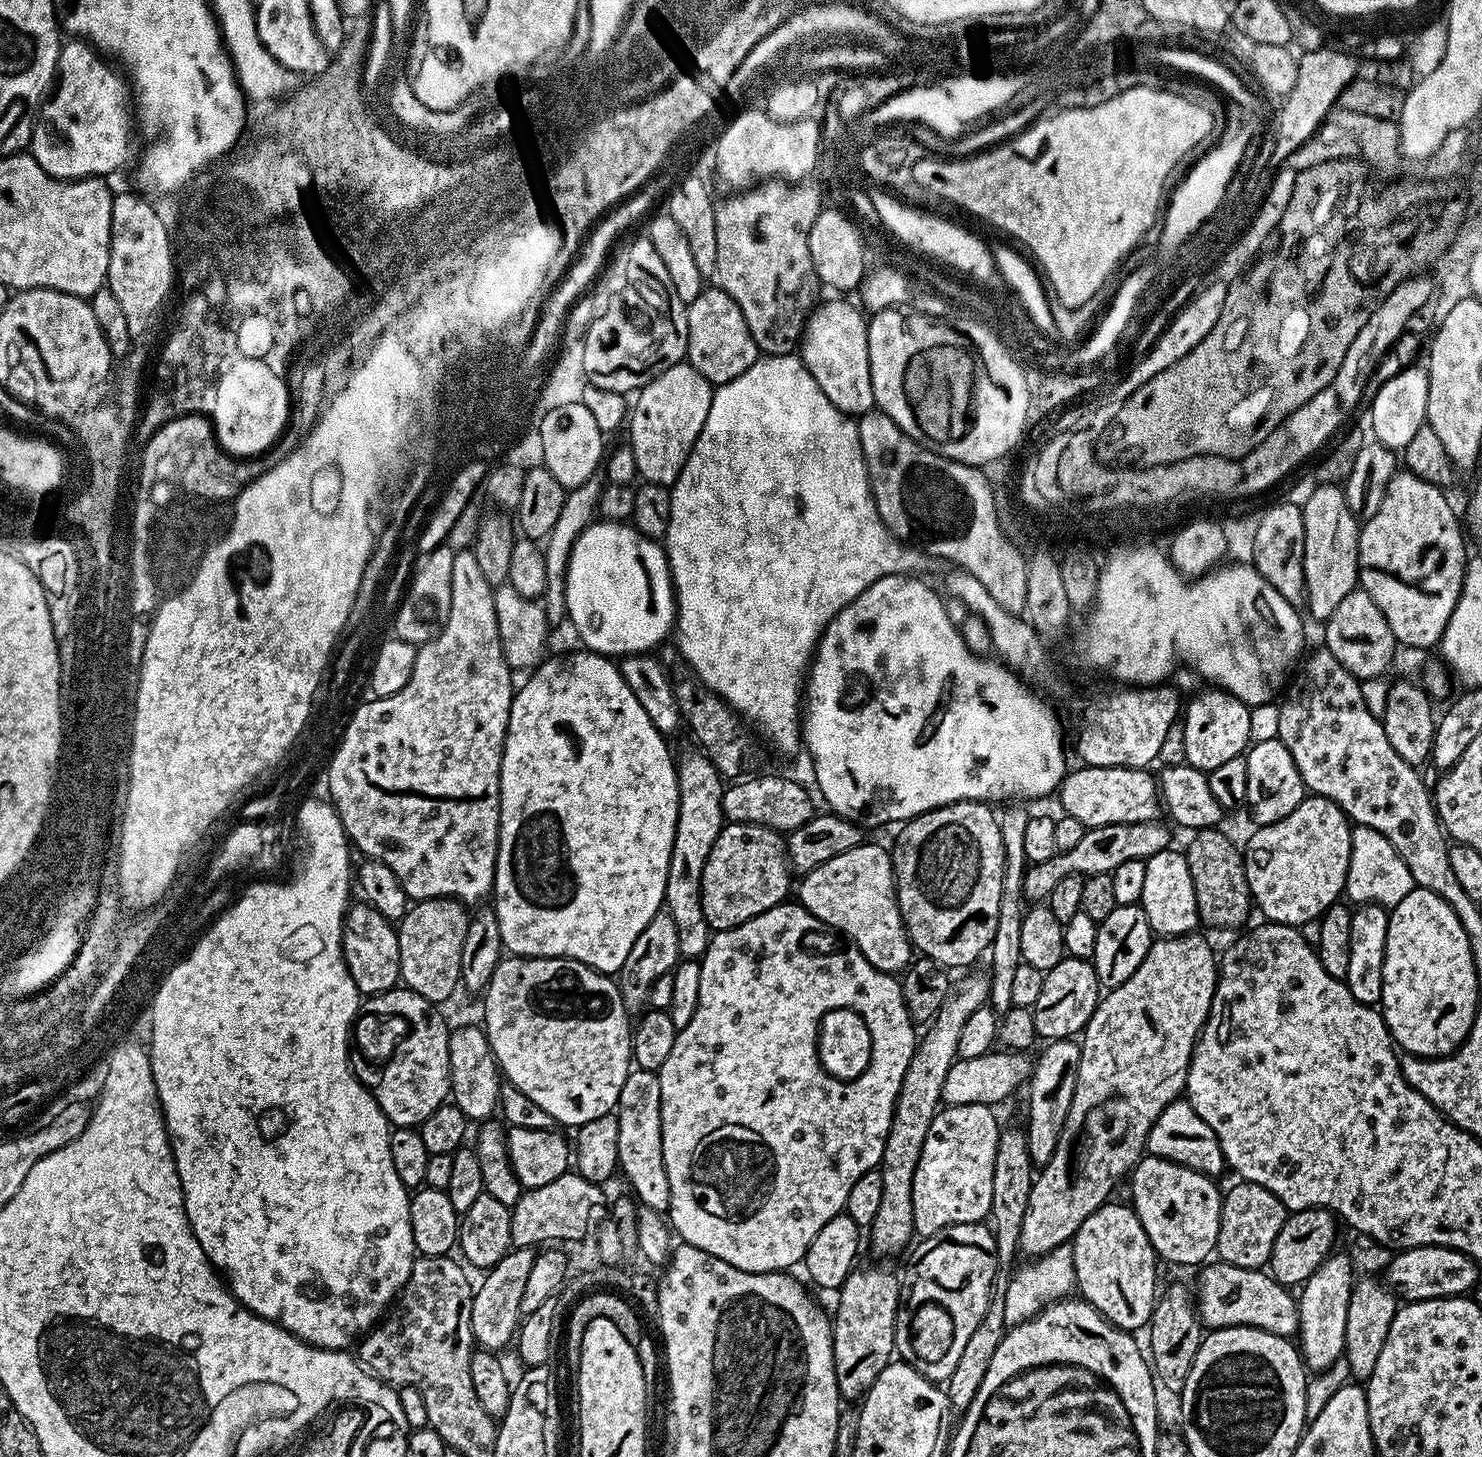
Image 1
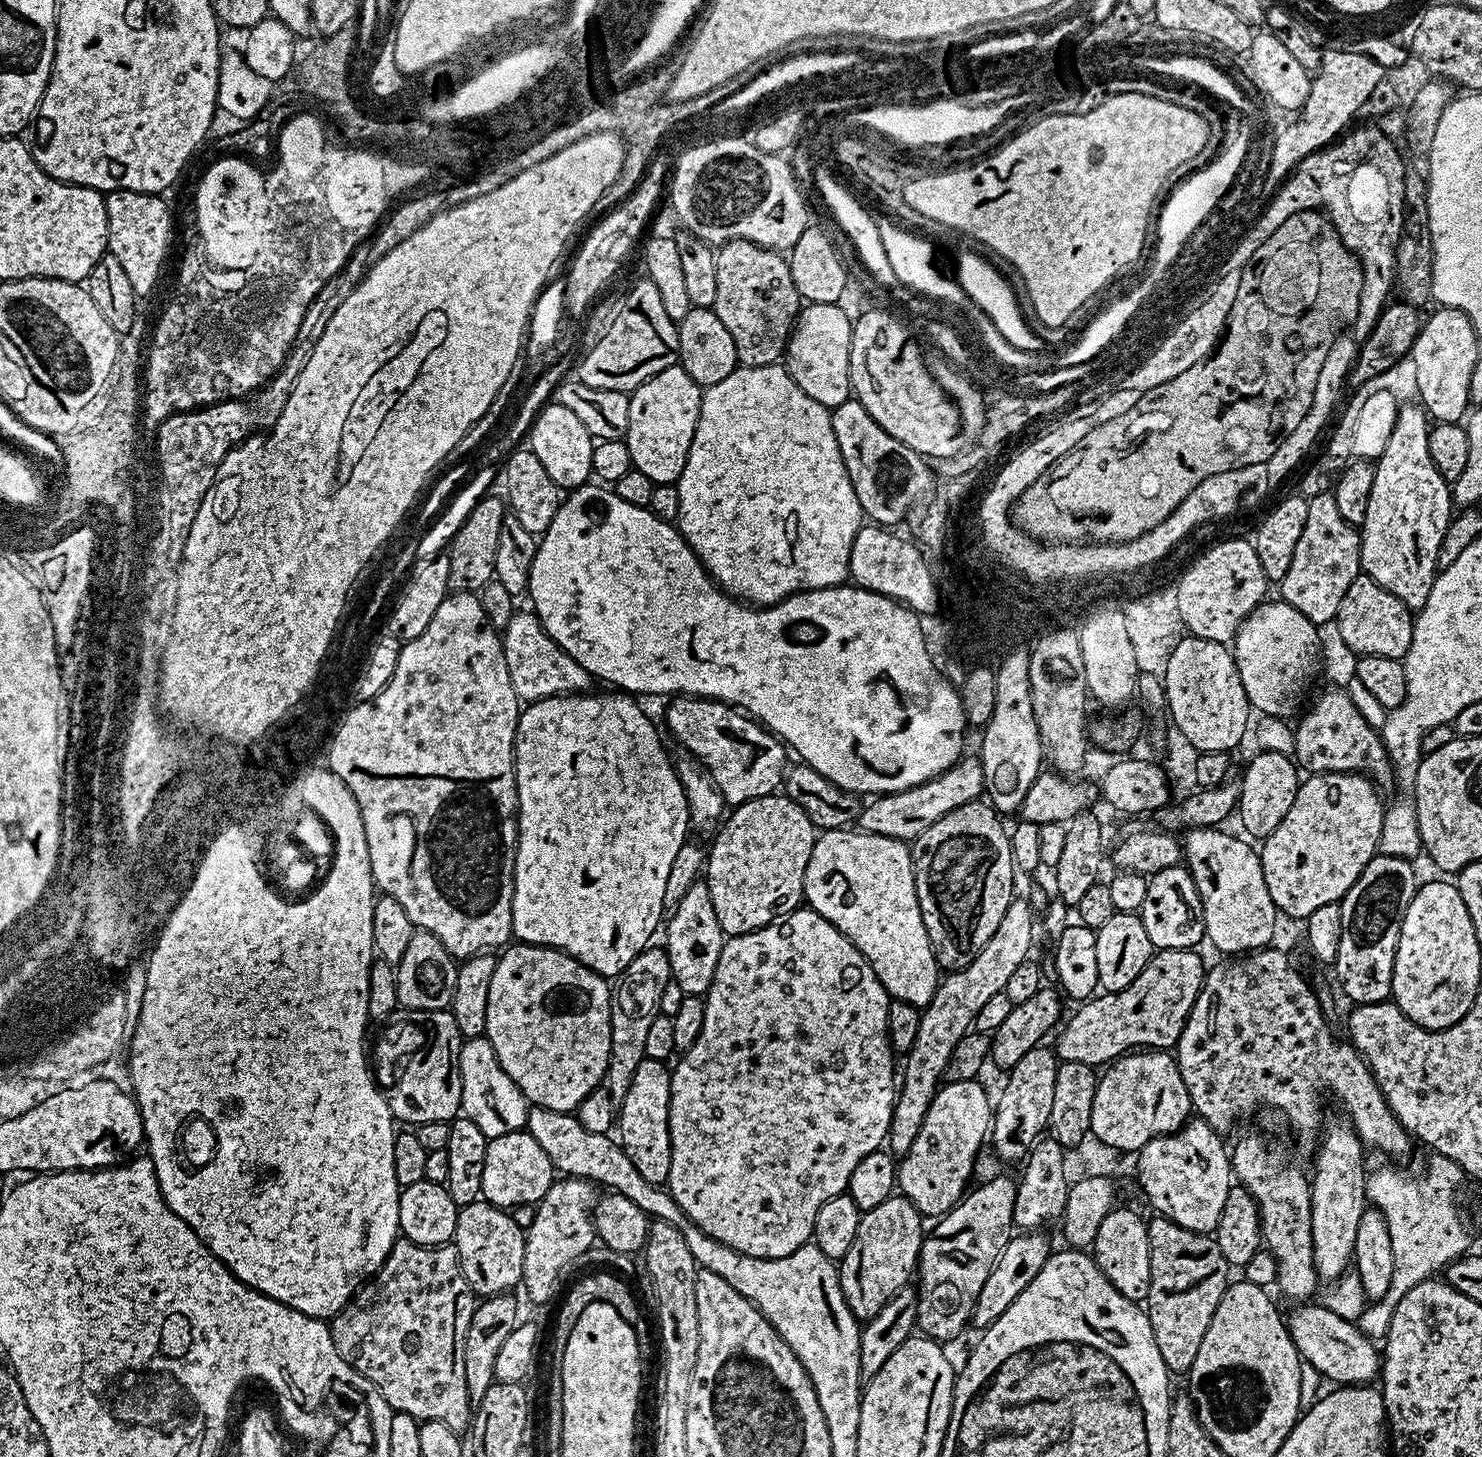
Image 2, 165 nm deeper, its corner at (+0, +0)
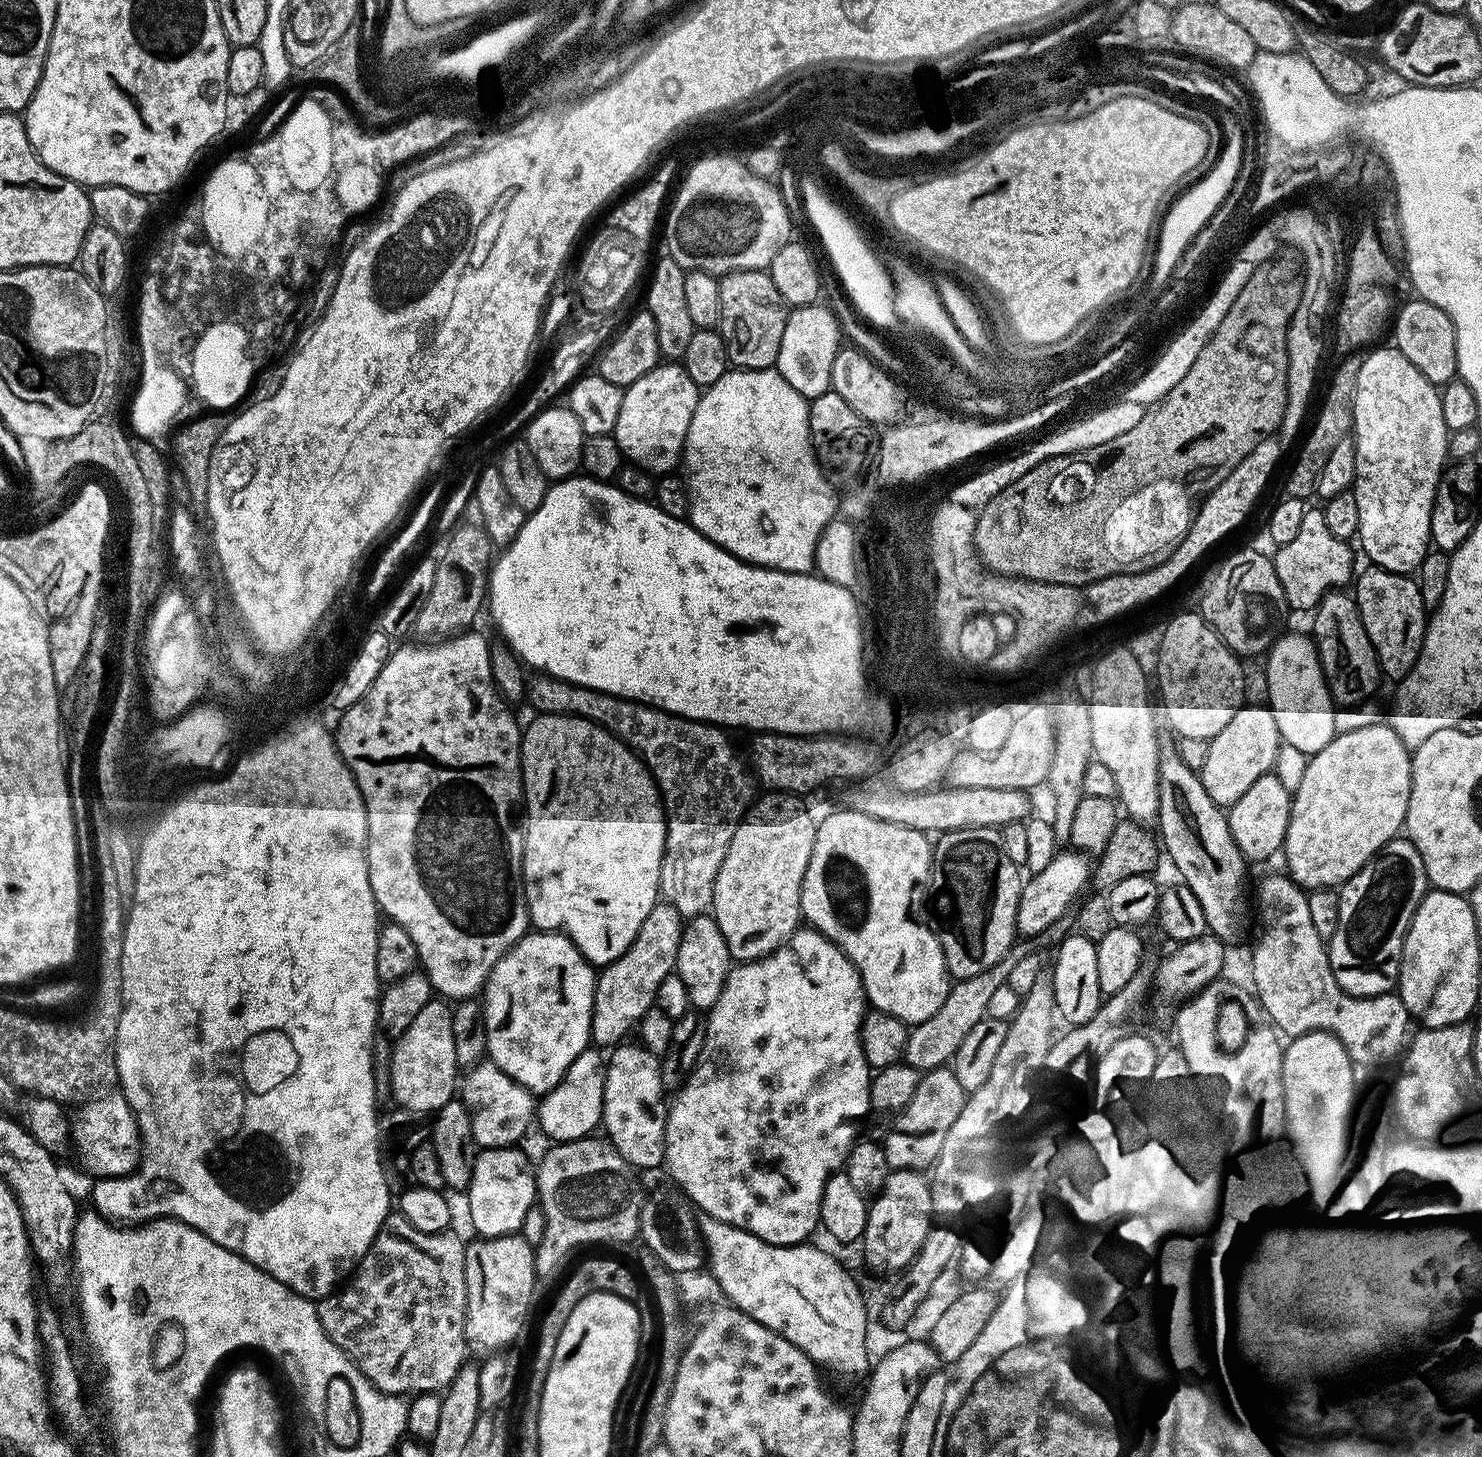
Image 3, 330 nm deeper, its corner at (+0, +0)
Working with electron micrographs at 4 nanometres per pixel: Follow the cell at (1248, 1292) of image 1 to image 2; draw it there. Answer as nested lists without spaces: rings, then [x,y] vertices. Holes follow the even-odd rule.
[[[1308,1302],[1297,1312],[1287,1313],[1288,1333],[1298,1350],[1301,1361],[1316,1372],[1321,1372],[1336,1386],[1349,1384],[1371,1385],[1379,1377],[1382,1356],[1377,1345],[1358,1330],[1353,1321],[1334,1314],[1323,1303]]]

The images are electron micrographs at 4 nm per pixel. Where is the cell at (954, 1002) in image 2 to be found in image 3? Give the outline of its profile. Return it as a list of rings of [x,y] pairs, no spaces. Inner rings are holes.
[[[1075,850],[1057,851],[1050,866],[1046,866],[1046,870],[1041,872],[1031,873],[1021,887],[1018,914],[1016,915],[1017,933],[1024,938],[1038,935],[1044,927],[1064,916],[1077,903],[1078,897],[1085,891],[1083,888],[1087,889],[1089,884],[1089,857]],[[1068,907],[1070,908],[1068,909]]]

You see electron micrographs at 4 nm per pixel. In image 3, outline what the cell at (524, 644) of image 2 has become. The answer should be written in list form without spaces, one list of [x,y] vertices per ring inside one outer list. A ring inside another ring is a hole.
[[[536,674],[527,681],[526,700],[530,705],[533,704],[537,713],[545,716],[580,716],[584,720],[592,720],[596,724],[601,724],[608,732],[613,732],[619,740],[623,740],[641,760],[644,761],[644,767],[652,775],[656,782],[656,788],[660,791],[660,798],[664,806],[664,821],[668,829],[666,830],[666,842],[664,843],[664,861],[660,867],[660,896],[663,903],[674,906],[674,910],[681,918],[691,918],[694,916],[703,916],[711,909],[712,895],[714,894],[714,878],[722,866],[722,858],[726,858],[726,850],[730,846],[730,838],[734,834],[736,825],[745,819],[746,813],[753,803],[752,784],[754,785],[754,776],[750,771],[749,765],[744,764],[736,757],[736,752],[732,749],[732,744],[728,741],[729,733],[723,727],[714,724],[705,724],[702,720],[688,720],[685,716],[675,716],[672,712],[664,712],[661,708],[652,708],[648,704],[640,704],[637,700],[623,700],[621,696],[599,692],[593,688],[580,688],[577,684],[568,684],[564,680],[555,680],[553,676]]]

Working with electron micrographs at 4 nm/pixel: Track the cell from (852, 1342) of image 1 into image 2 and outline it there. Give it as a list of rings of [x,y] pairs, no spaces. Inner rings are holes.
[[[893,1194],[882,1206],[863,1213],[858,1222],[858,1234],[850,1242],[844,1259],[839,1261],[838,1271],[842,1294],[855,1314],[857,1321],[873,1320],[898,1294],[898,1290],[909,1287],[911,1278],[917,1271],[920,1262],[920,1247],[924,1245],[926,1228],[922,1225],[920,1212],[904,1196]]]

